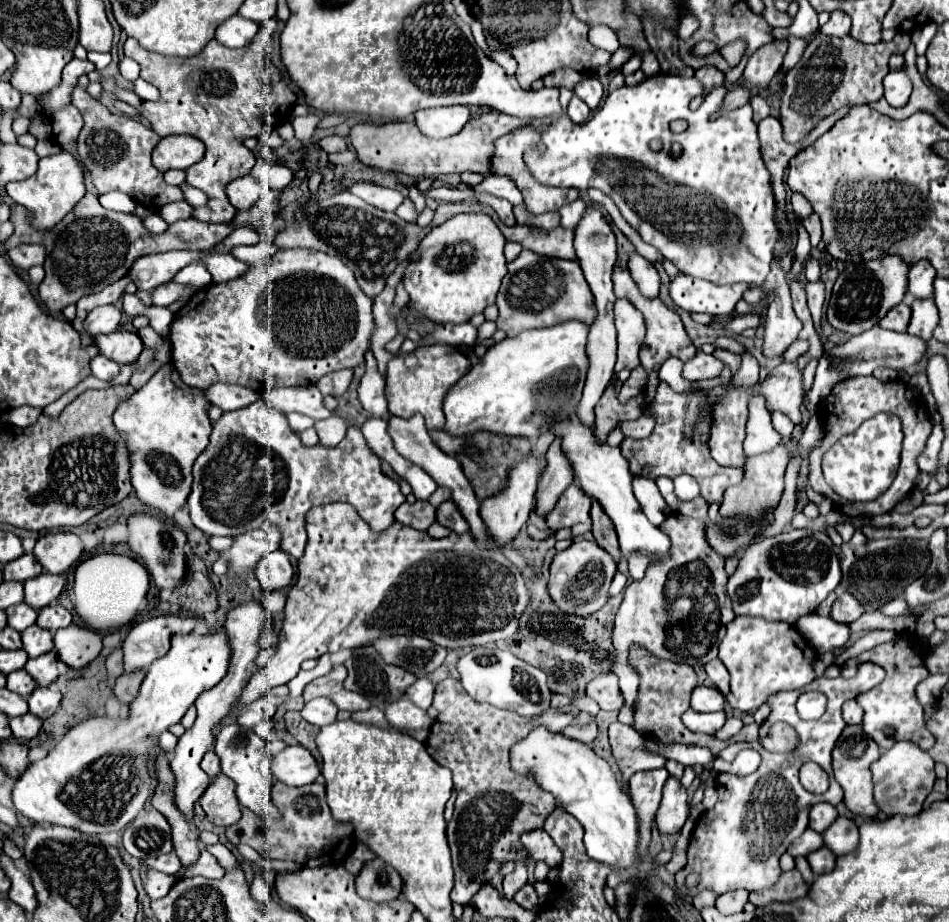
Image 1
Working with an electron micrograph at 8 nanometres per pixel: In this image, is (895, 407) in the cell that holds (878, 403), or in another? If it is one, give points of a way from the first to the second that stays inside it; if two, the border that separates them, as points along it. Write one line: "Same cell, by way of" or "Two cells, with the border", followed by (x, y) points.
Same cell, by way of (887, 407)

